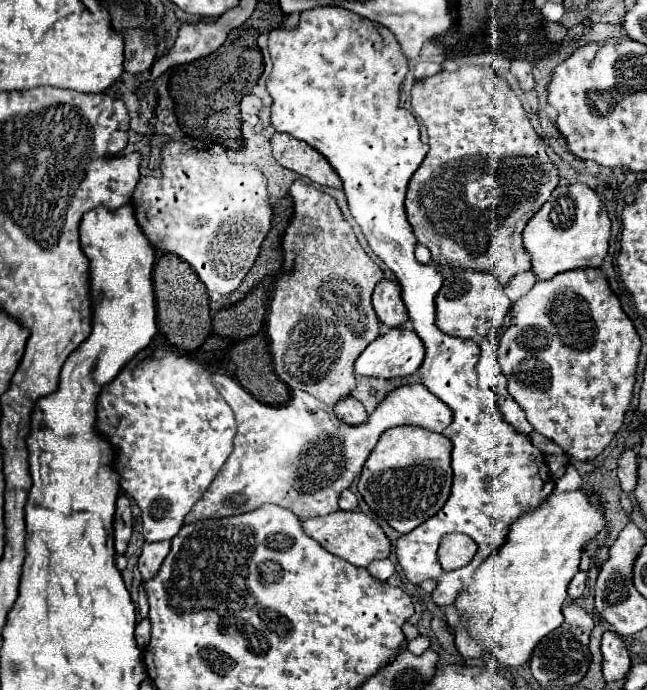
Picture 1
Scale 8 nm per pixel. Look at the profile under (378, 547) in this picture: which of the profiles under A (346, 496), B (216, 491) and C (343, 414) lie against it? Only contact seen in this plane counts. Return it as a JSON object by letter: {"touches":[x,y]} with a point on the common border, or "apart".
{"A":{"touches":[348,510]},"B":{"touches":[321,515]},"C":"apart"}

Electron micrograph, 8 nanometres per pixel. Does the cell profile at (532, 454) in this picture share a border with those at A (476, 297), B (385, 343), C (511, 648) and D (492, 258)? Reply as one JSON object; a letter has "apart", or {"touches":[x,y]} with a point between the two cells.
{"A":{"touches":[440,328]},"B":{"touches":[424,347]},"C":{"touches":[514,521]},"D":{"touches":[405,197]}}

